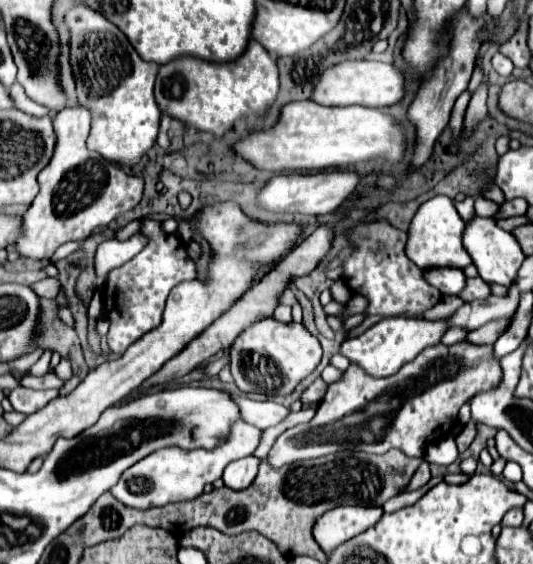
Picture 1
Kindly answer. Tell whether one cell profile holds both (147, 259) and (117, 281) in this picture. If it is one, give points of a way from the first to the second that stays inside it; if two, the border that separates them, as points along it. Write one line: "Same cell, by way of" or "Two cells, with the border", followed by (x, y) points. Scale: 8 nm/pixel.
Same cell, by way of (133, 272)

